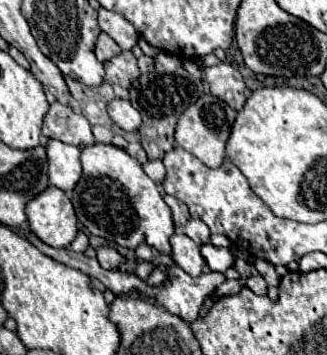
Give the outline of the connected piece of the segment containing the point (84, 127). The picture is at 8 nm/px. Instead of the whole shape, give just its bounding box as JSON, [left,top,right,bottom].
[42,101,96,149]

